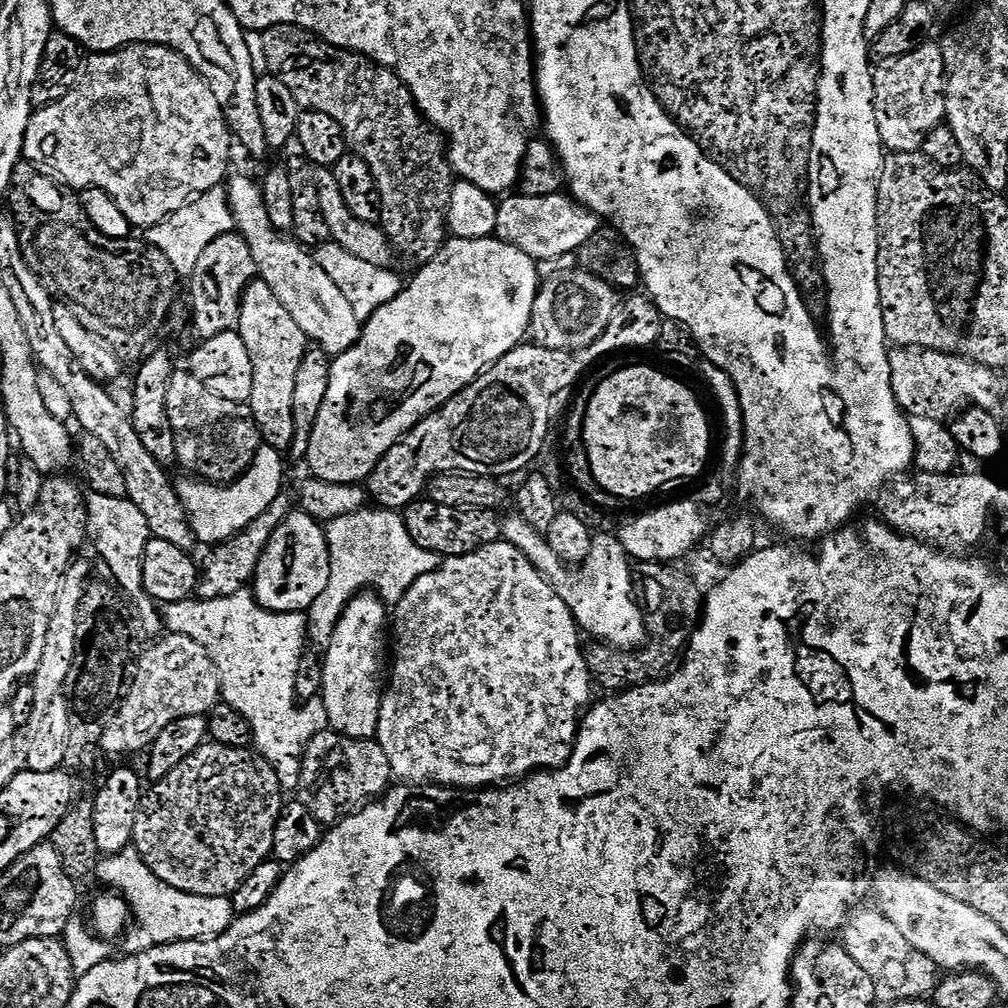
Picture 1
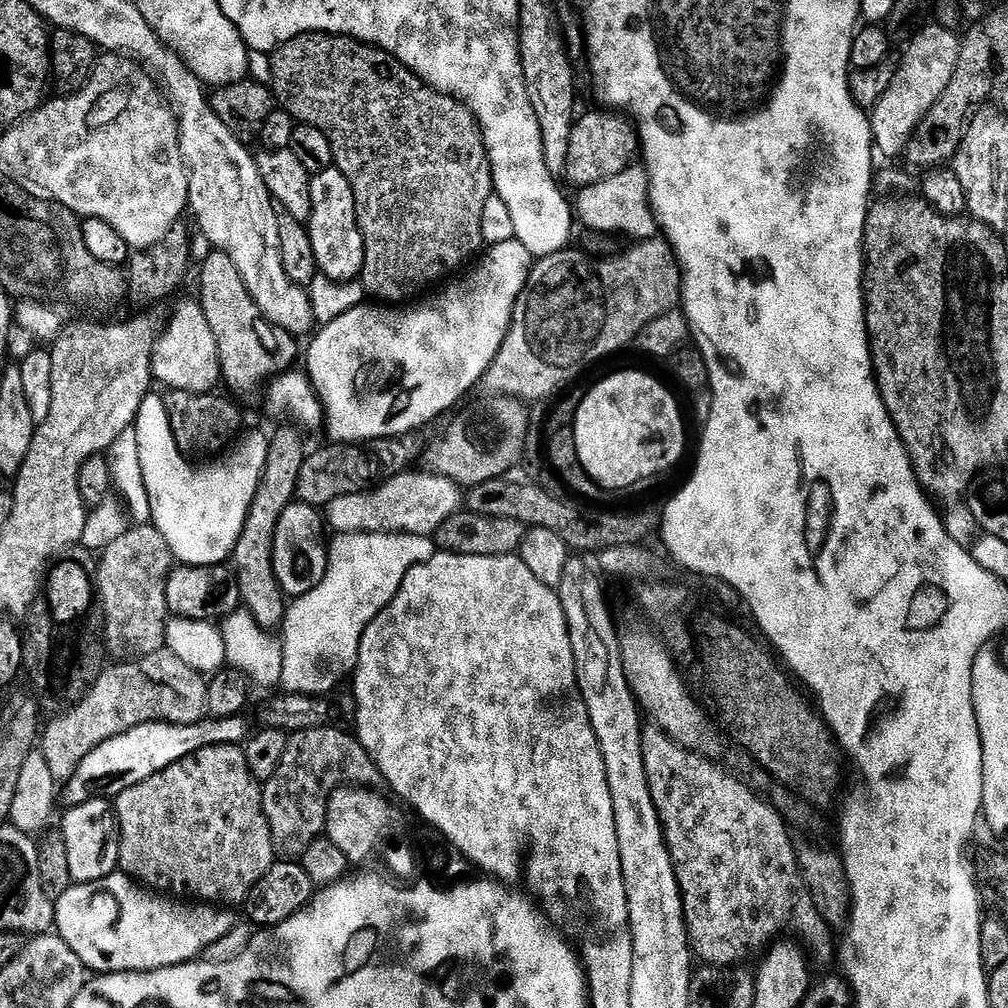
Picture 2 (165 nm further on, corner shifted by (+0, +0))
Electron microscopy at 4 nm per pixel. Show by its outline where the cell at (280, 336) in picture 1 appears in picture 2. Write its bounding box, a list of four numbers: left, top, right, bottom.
[200,250,286,395]

